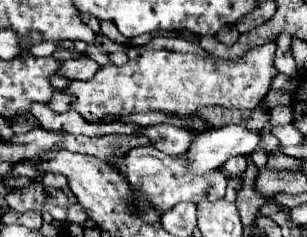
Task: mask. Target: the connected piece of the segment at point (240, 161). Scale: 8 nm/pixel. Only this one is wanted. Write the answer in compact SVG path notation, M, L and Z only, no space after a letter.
M233 156L233 158L229 158L229 162L225 162L225 166L221 170L227 176L241 176L245 166L247 166L247 156Z

